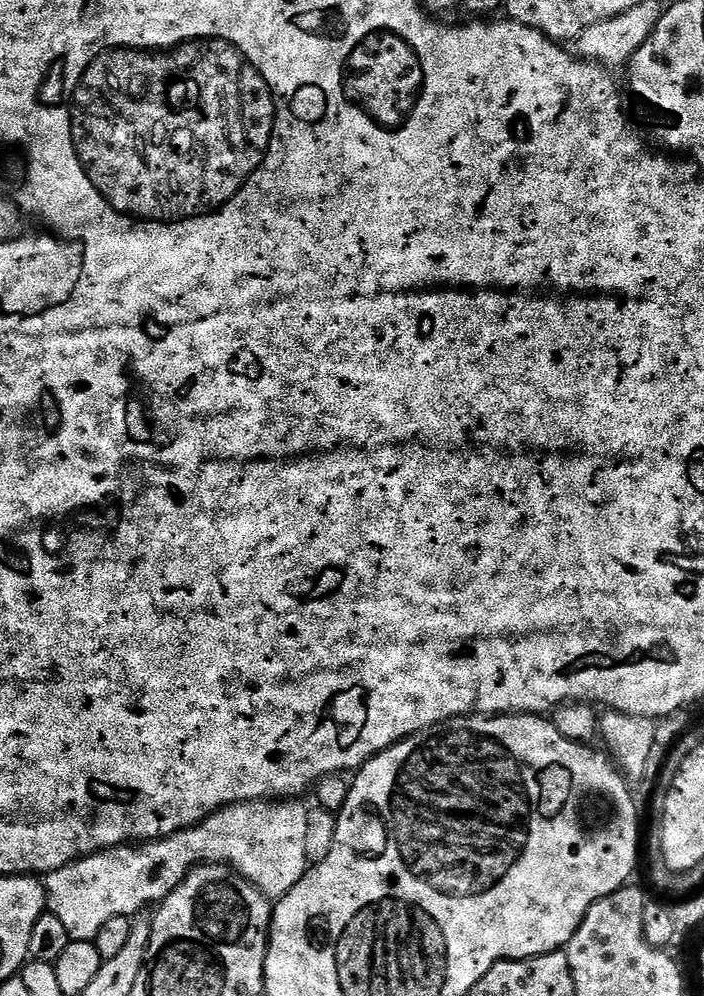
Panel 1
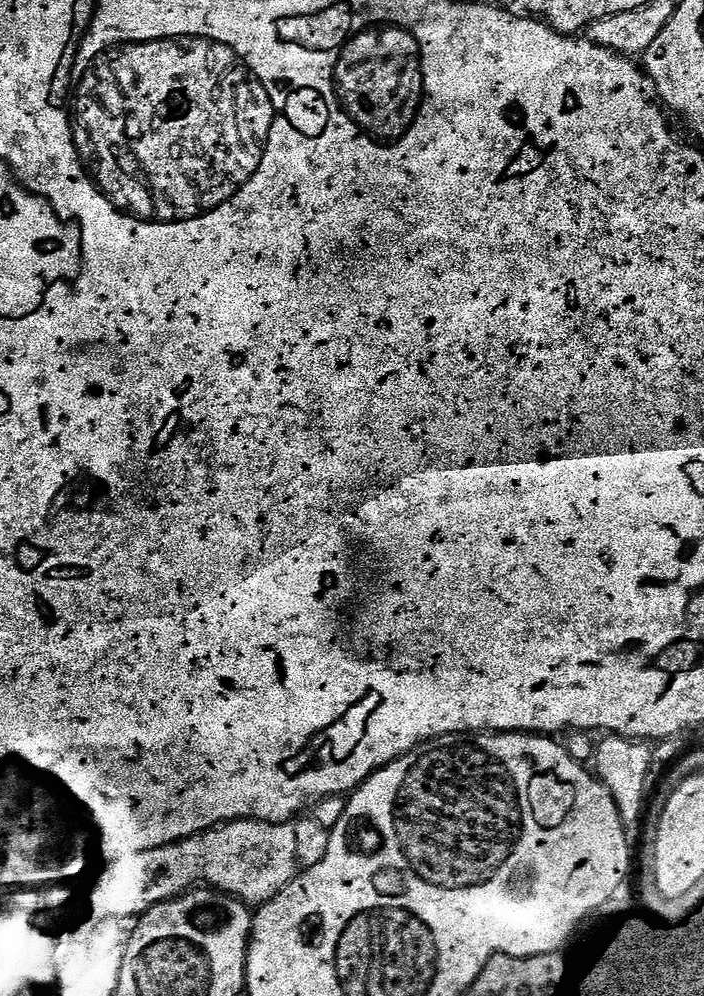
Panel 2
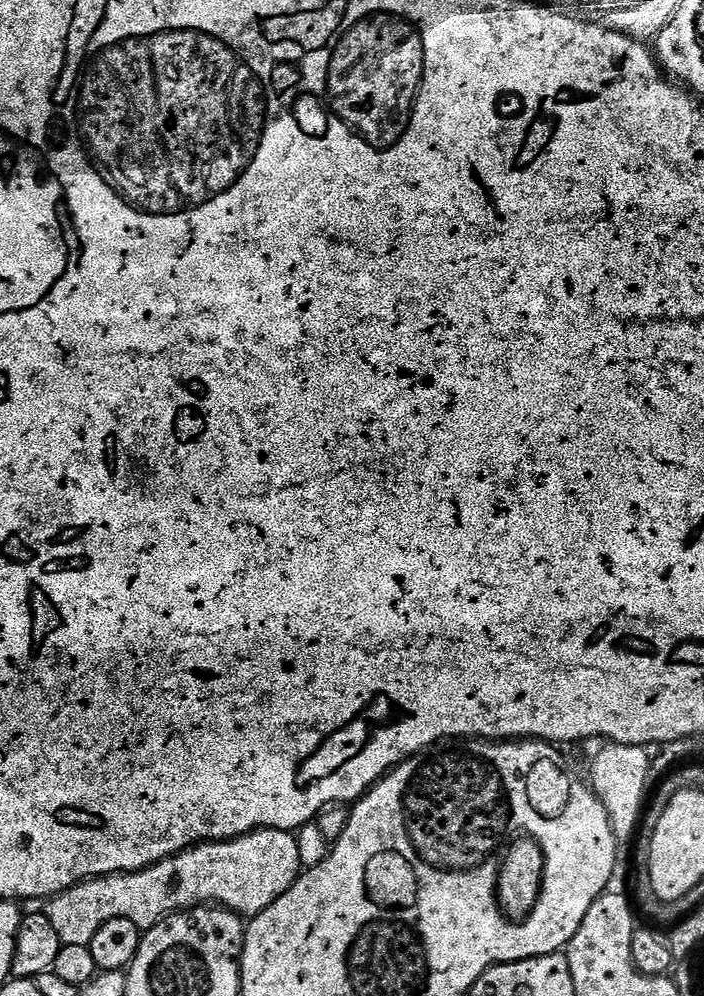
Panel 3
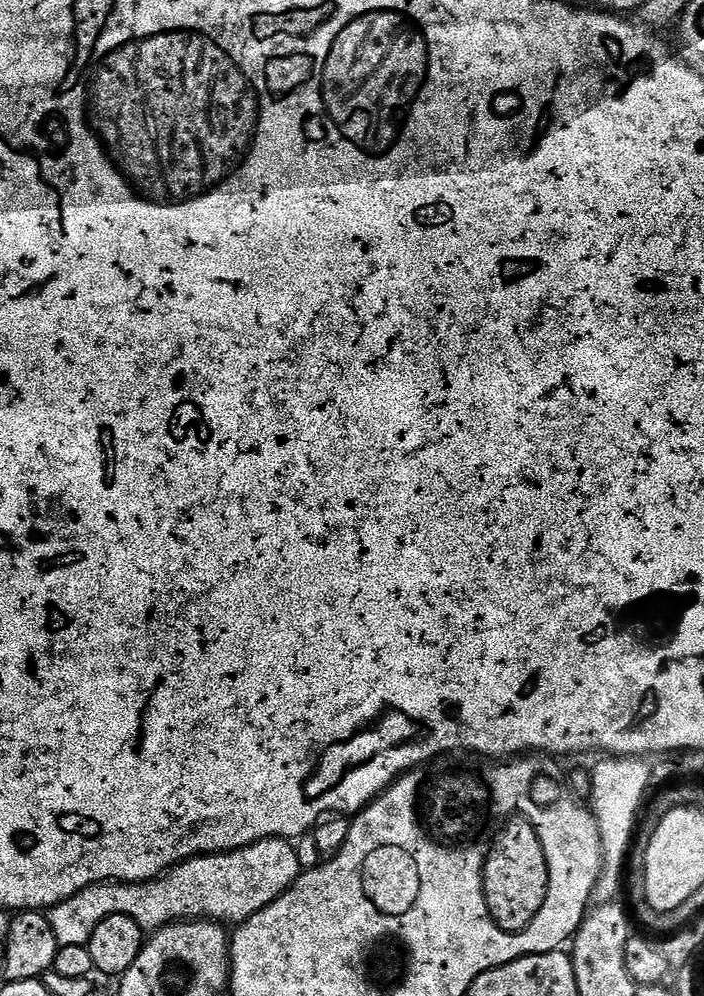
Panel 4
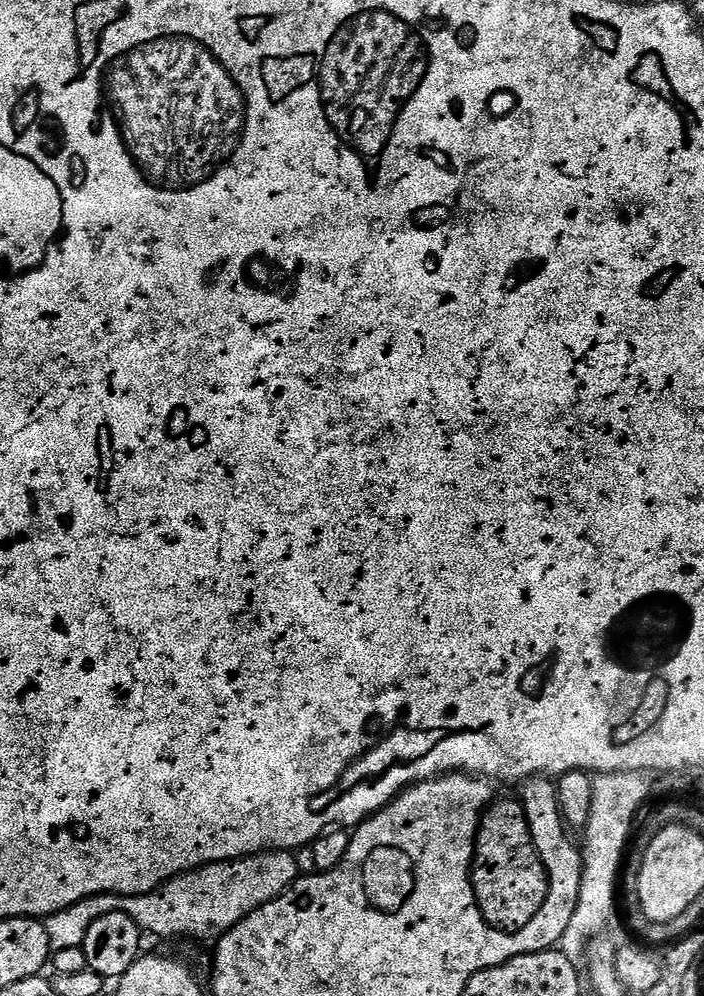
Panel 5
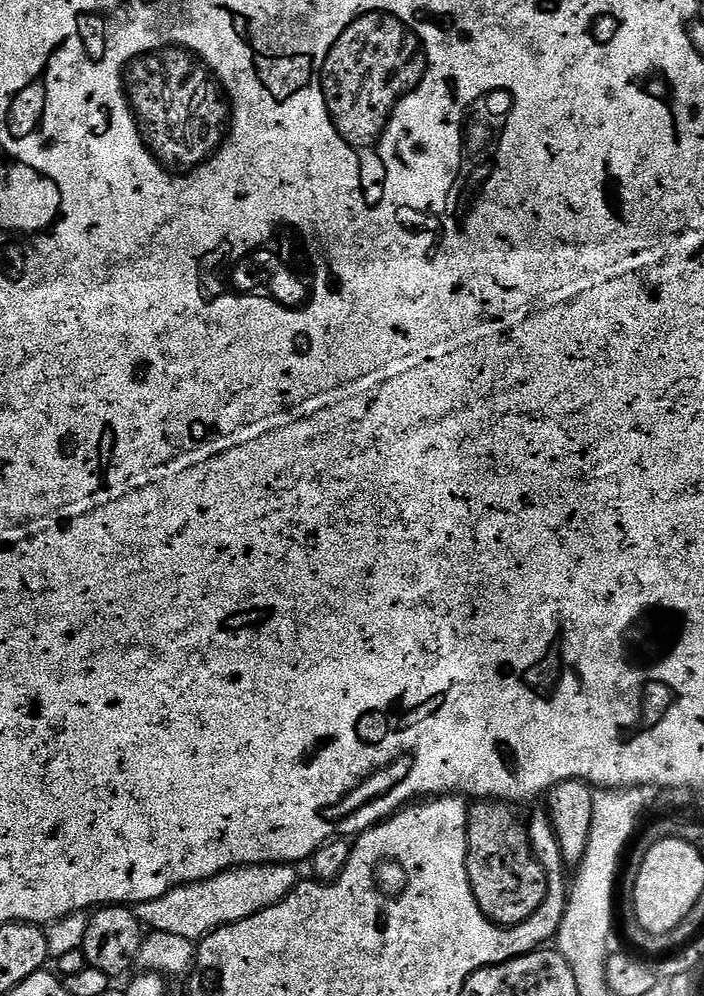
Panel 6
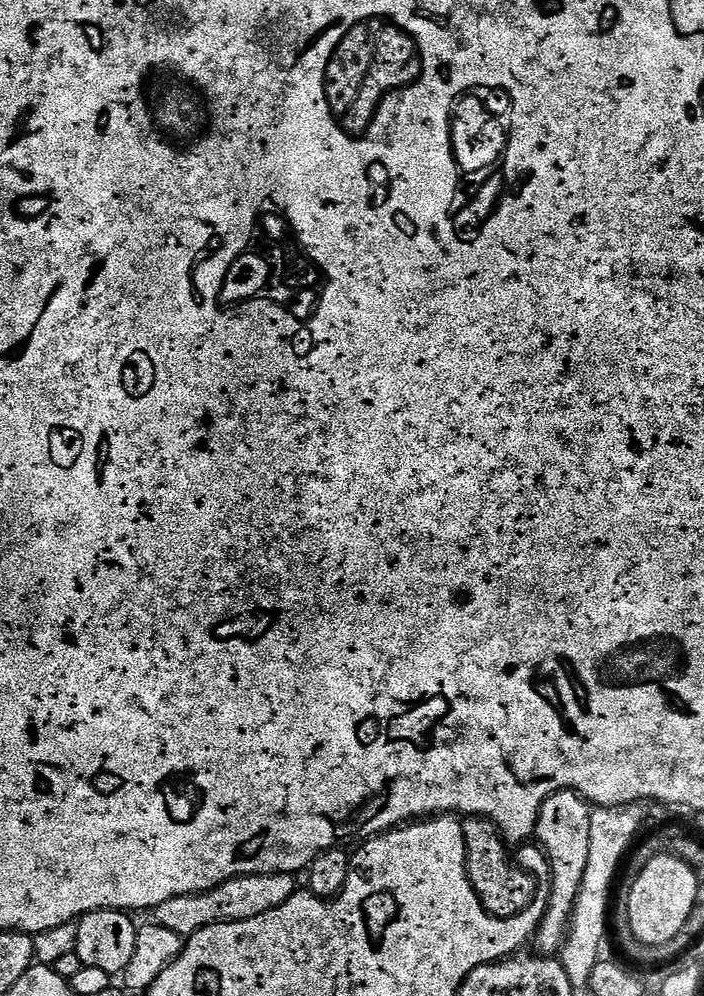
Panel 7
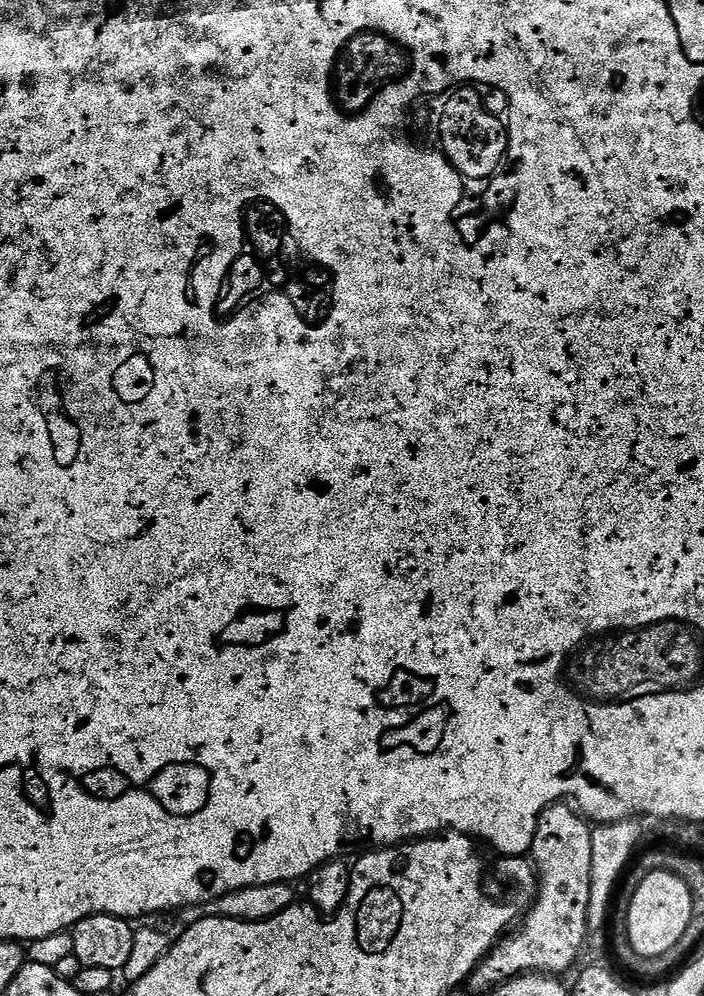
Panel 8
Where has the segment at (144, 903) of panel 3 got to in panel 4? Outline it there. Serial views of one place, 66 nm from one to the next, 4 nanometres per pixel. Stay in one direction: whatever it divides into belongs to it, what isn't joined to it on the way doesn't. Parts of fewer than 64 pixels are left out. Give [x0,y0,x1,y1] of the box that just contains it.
[46,835,322,947]

